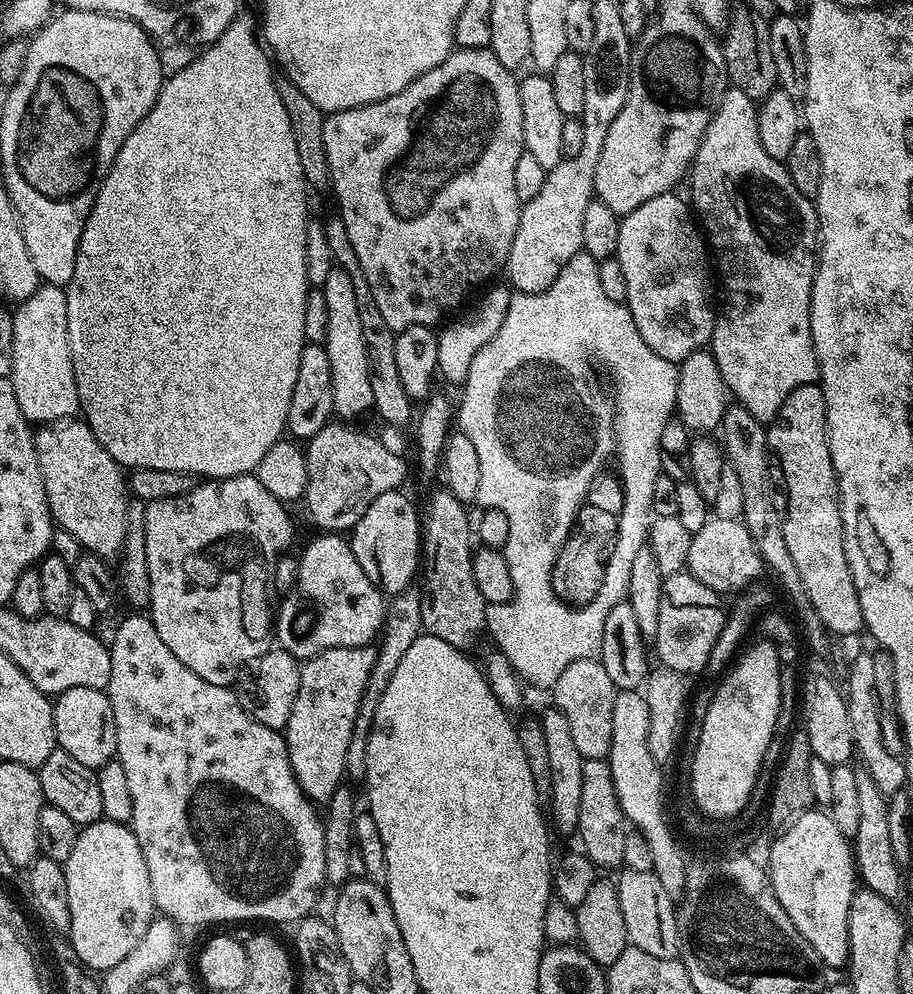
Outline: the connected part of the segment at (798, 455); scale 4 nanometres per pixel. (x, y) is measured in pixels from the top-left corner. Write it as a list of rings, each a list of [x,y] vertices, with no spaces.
[[[819,383],[798,386],[798,390],[793,390],[790,398],[782,402],[782,410],[778,410],[771,424],[767,425],[766,431],[768,447],[775,463],[776,460],[780,463],[780,472],[784,475],[784,492],[788,495],[788,508],[786,504],[782,512],[786,547],[790,549],[790,558],[794,558],[794,566],[798,566],[798,574],[802,574],[802,586],[806,590],[808,600],[814,606],[818,618],[822,618],[825,629],[831,635],[833,632],[833,637],[857,635],[864,628],[864,619],[862,606],[858,602],[858,590],[854,590],[846,558],[844,527],[840,513],[840,487],[836,481],[834,462],[830,458],[826,398]]]

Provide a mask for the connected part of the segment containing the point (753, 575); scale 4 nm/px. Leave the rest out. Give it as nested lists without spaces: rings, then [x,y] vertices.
[[[713,515],[702,526],[702,530],[692,533],[690,552],[686,570],[704,586],[710,586],[721,594],[737,594],[755,585],[756,579],[764,572],[764,559],[754,546],[754,538],[746,530],[743,519],[731,520]]]

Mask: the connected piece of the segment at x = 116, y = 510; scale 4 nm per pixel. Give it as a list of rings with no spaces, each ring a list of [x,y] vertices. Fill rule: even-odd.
[[[71,418],[59,423],[47,423],[37,427],[34,432],[34,439],[36,441],[36,453],[38,454],[38,466],[42,470],[42,486],[46,490],[48,509],[52,512],[55,527],[74,534],[74,538],[78,538],[80,547],[85,553],[92,553],[103,558],[110,558],[110,556],[112,558],[119,557],[124,550],[126,526],[128,525],[128,501],[130,499],[130,489],[126,483],[125,469],[121,468],[118,462],[114,462],[114,458],[110,458],[110,454],[106,454],[102,442],[98,442],[98,438],[94,438],[92,431],[84,423],[83,419],[80,418]]]

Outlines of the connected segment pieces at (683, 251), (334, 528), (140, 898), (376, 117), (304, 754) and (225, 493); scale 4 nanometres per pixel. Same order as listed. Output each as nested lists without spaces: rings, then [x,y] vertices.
[[[671,191],[647,199],[638,209],[623,217],[619,221],[619,242],[615,253],[625,275],[627,292],[625,304],[634,318],[635,328],[654,354],[675,364],[679,364],[690,354],[701,351],[711,343],[718,315],[716,306],[712,304],[714,272],[709,249],[691,207],[677,194]]]
[[[348,422],[327,423],[307,441],[304,452],[308,481],[302,500],[308,503],[313,522],[328,534],[352,530],[380,494],[396,490],[396,470],[404,464],[378,437],[352,427],[356,426]]]
[[[101,818],[93,824],[85,824],[80,828],[78,838],[74,842],[74,850],[70,850],[70,858],[64,861],[63,866],[70,910],[70,926],[66,936],[67,939],[72,939],[71,955],[83,964],[85,969],[103,974],[108,968],[117,965],[130,950],[134,949],[134,946],[138,945],[154,919],[150,874],[146,870],[146,858],[142,858],[138,838],[128,824],[119,824],[113,820]]]
[[[456,48],[438,66],[434,66],[434,70],[410,82],[406,90],[373,104],[363,104],[357,108],[325,115],[322,139],[326,142],[326,162],[330,162],[330,192],[336,195],[336,204],[340,207],[337,208],[338,214],[346,226],[346,234],[350,234],[354,254],[358,254],[362,274],[366,274],[366,282],[370,282],[374,302],[378,302],[378,311],[396,333],[410,326],[432,328],[439,325],[445,317],[457,311],[455,308],[475,288],[483,289],[493,279],[491,276],[507,265],[510,246],[514,246],[514,234],[518,234],[518,218],[522,207],[514,188],[514,170],[517,169],[519,156],[525,152],[519,88],[514,72],[507,69],[491,50]]]
[[[375,647],[332,648],[303,661],[298,682],[298,698],[290,710],[290,722],[282,730],[288,744],[290,766],[298,786],[317,805],[327,805],[334,790],[341,787],[344,763],[352,748],[356,719],[364,691],[376,668]]]
[[[256,474],[243,476],[225,476],[223,478],[208,478],[197,483],[186,494],[178,494],[178,498],[162,498],[147,501],[144,510],[144,533],[146,534],[146,567],[150,569],[150,619],[154,622],[154,630],[158,630],[158,638],[166,642],[166,646],[174,653],[174,658],[182,662],[198,678],[205,682],[214,682],[214,686],[232,688],[241,675],[240,667],[251,665],[262,654],[266,654],[274,640],[274,612],[268,609],[268,588],[270,592],[270,577],[272,569],[276,567],[284,548],[292,540],[292,516],[283,500],[279,500],[266,486],[262,484]]]

